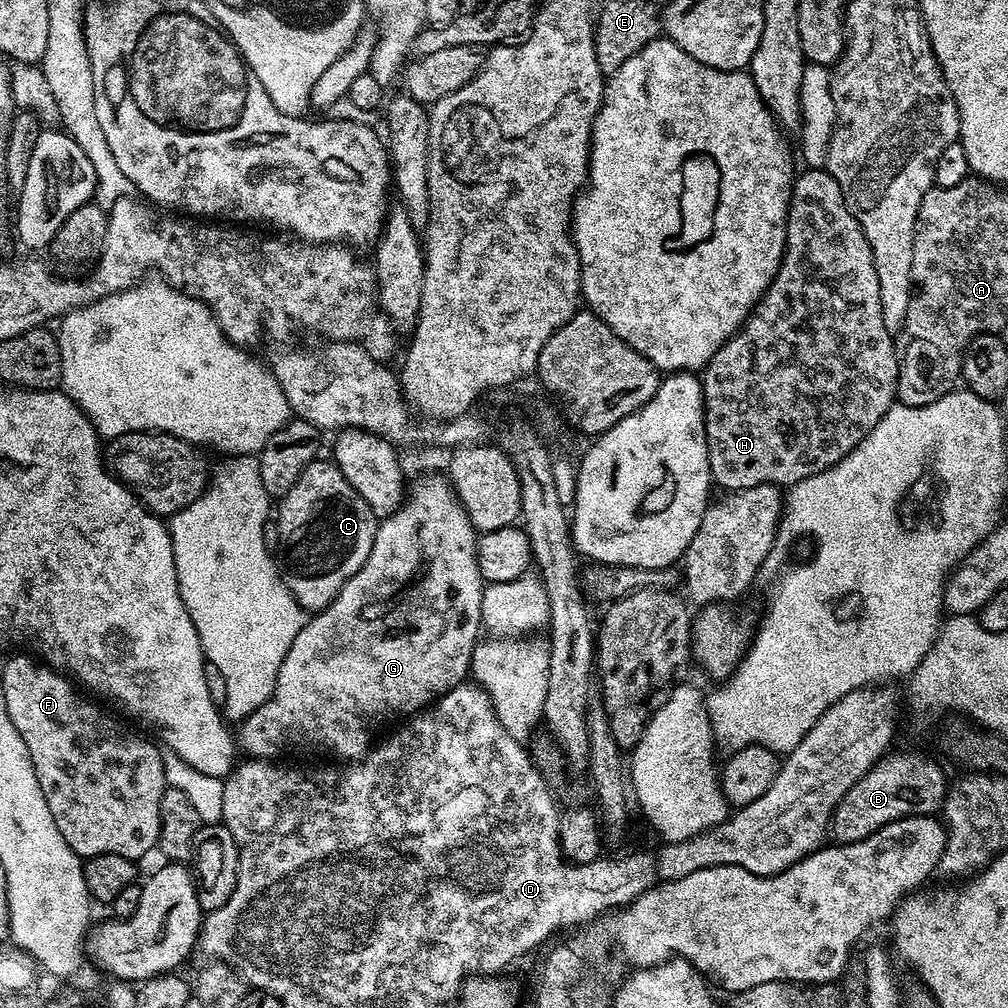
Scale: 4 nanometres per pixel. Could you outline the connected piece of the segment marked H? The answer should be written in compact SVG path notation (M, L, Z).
M823 167L808 168L801 176L799 173L792 182L792 202L788 205L788 243L784 245L784 261L780 264L771 286L760 297L759 304L752 309L740 331L716 351L714 358L710 358L710 362L702 370L704 429L708 465L715 487L724 488L720 490L739 490L763 484L791 486L834 467L839 460L851 454L872 433L874 426L878 426L880 419L892 409L896 400L899 365L898 348L894 343L893 333L888 332L886 322L882 322L878 270L874 266L870 242L866 242L862 226L854 218L854 214L850 214L838 182L834 182L834 178Z

